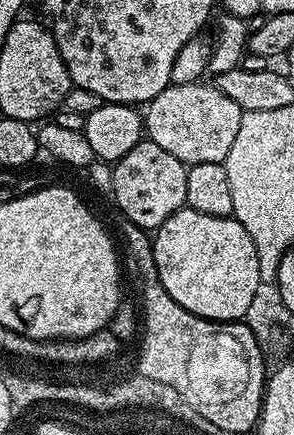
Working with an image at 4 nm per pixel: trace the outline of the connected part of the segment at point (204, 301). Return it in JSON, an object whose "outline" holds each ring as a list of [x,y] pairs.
{"outline":[[[186,206],[171,214],[167,222],[160,224],[152,233],[151,239],[159,282],[163,282],[163,290],[167,290],[167,294],[171,294],[171,298],[175,298],[179,306],[191,310],[191,314],[196,316],[222,322],[237,322],[247,314],[255,290],[261,283],[261,275],[255,242],[251,242],[251,234],[243,230],[239,221],[232,216],[199,214],[199,210]]]}

